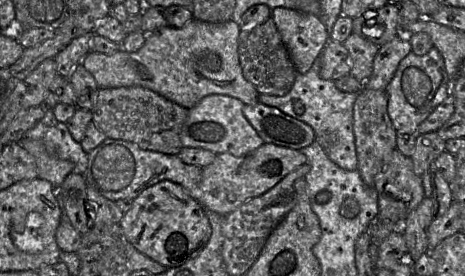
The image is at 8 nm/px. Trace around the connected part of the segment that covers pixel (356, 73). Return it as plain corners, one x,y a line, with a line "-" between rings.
352,32
343,42
351,58
350,75
362,84
370,77
379,46

